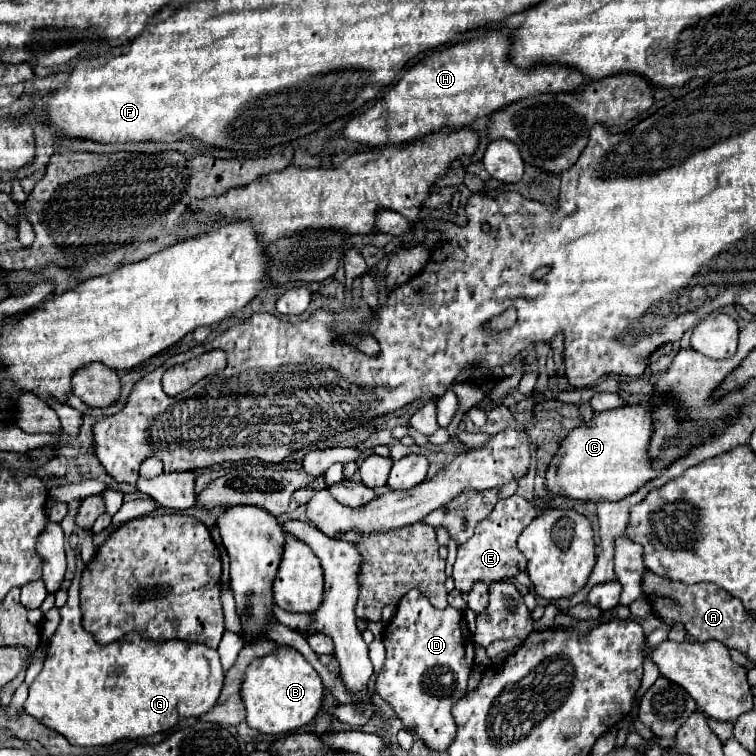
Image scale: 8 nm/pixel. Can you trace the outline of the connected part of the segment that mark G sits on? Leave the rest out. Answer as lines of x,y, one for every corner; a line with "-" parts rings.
79,555
77,557
76,575
68,589
70,595
66,605
60,609
62,621
50,639
44,669
30,685
30,695
24,703
24,711
52,731
64,735
70,745
78,747
110,745
124,737
148,737
174,727
182,719
208,713
216,705
220,689
224,685
224,669
220,665
218,651
188,641
154,643
140,637
140,633
128,633
118,641
98,645
92,635
88,635
80,625
80,577
85,564

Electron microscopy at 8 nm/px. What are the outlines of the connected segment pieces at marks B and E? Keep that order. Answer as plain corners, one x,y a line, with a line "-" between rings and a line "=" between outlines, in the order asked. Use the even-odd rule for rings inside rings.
280,647
266,657
254,659
246,667
240,697
246,709
244,721
248,727
266,735
282,735
306,727
314,719
322,705
324,685
316,669
296,649
=
517,494
496,503
494,511
476,527
476,533
472,535
472,539
458,547
458,557
456,557
454,575
452,575
456,581
456,589
460,593
468,593
476,581
490,585
496,581
516,577
520,571
524,571
526,557
516,547
516,539
522,533
522,529
537,516
538,512
532,503
-
512,519
514,519
514,527
512,527

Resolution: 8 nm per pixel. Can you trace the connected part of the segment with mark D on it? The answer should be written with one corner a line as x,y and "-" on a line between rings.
410,589
400,599
396,615
384,629
382,641
386,647
386,661
374,683
376,693
392,705
396,715
402,719
404,727
410,733
414,733
428,749
446,751
452,739
456,737
456,723
452,721
450,707
452,703
464,697
466,681
474,665
474,641
472,641
472,633
468,631
462,611
450,605
446,609
434,609
430,601
418,589

